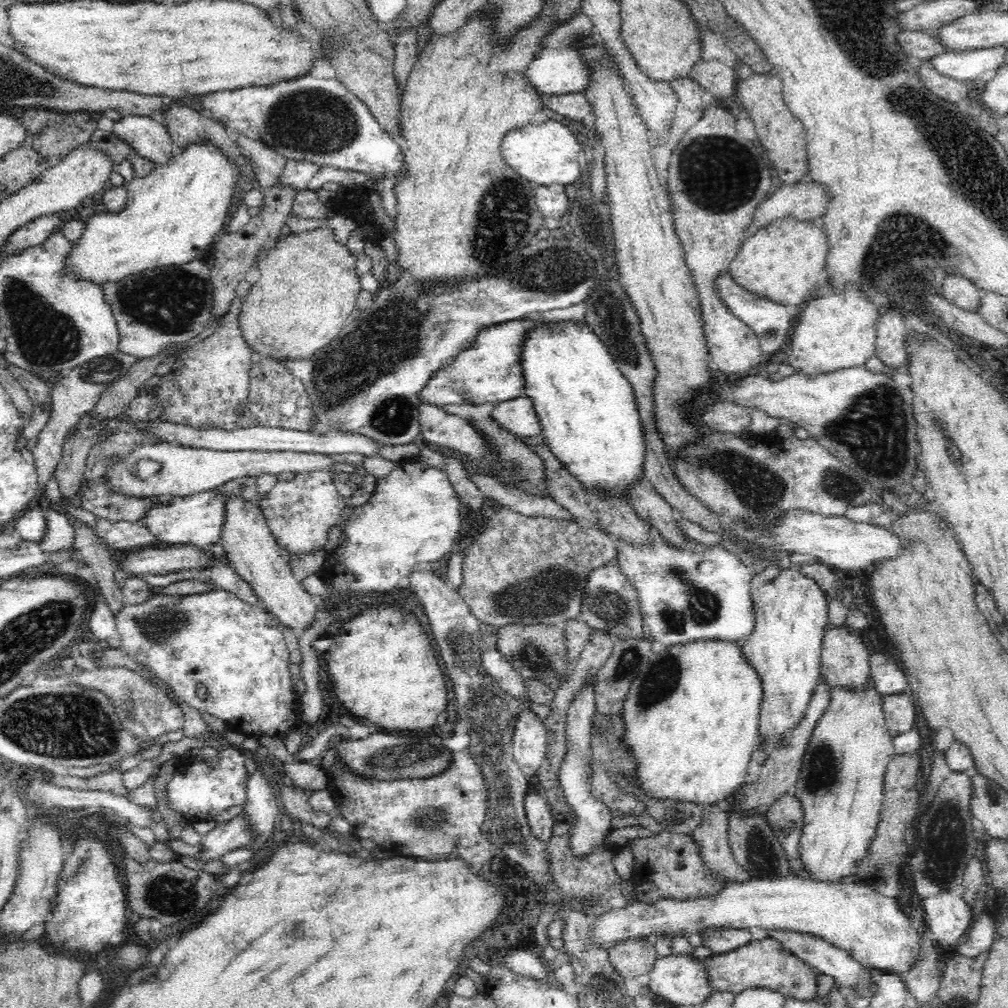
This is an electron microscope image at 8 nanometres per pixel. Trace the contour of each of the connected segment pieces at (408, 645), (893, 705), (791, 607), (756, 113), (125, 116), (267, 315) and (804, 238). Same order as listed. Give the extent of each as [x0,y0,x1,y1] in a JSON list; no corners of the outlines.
[[323,606,448,732],[881,694,916,737],[742,565,831,746],[734,70,808,183],[114,113,178,164],[239,228,362,360],[729,216,829,305]]

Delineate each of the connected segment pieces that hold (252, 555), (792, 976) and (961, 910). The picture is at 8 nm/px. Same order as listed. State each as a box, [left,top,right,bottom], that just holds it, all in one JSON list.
[[221,491,321,632],[704,936,821,1000],[922,889,974,947]]

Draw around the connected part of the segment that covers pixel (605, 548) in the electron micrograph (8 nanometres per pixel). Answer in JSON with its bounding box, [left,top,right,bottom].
[456,505,617,626]

